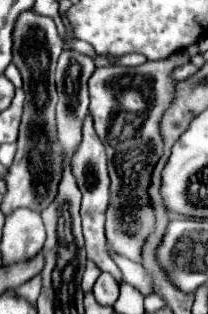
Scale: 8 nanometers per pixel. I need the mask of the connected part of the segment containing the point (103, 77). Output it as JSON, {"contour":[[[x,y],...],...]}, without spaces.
{"contour":[[[176,52],[176,56],[170,56],[160,62],[146,62],[136,68],[118,68],[118,66],[116,68],[98,68],[88,82],[90,114],[94,116],[94,128],[102,140],[102,144],[106,146],[108,174],[110,174],[110,182],[112,182],[110,184],[110,204],[106,210],[106,240],[108,240],[108,246],[116,254],[120,254],[132,262],[138,262],[138,264],[142,262],[142,246],[156,226],[156,216],[154,216],[152,202],[148,196],[148,186],[150,186],[152,170],[164,152],[160,120],[174,100],[176,80],[172,78],[172,72],[174,72],[174,68],[188,64],[190,58],[192,56],[188,52]]]}

